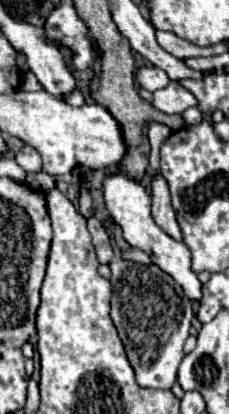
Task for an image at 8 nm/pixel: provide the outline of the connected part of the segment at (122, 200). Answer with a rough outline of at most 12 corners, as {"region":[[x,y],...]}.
{"region":[[103,178],[103,198],[123,238],[181,284],[201,282],[191,252],[151,218],[151,196],[133,178]]}

